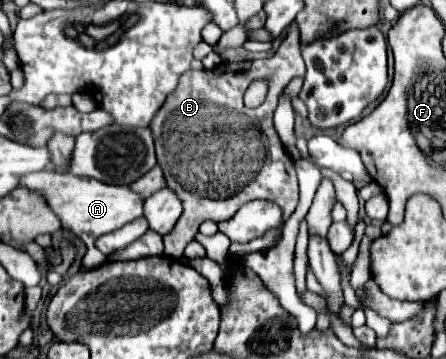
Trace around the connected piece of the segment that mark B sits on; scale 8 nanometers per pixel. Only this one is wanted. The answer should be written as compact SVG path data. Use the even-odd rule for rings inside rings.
M293 21L287 37L281 41L273 57L221 63L215 69L187 71L179 79L177 89L167 97L151 121L157 161L165 173L169 189L173 189L183 201L183 215L179 217L173 233L165 237L167 257L179 259L181 249L193 241L203 221L227 221L249 201L269 199L283 209L285 217L295 211L299 203L297 175L293 161L275 131L273 111L287 83L293 77L303 75L305 63L301 57L297 23ZM259 79L269 83L269 91L263 105L249 109L243 105L243 93Z

